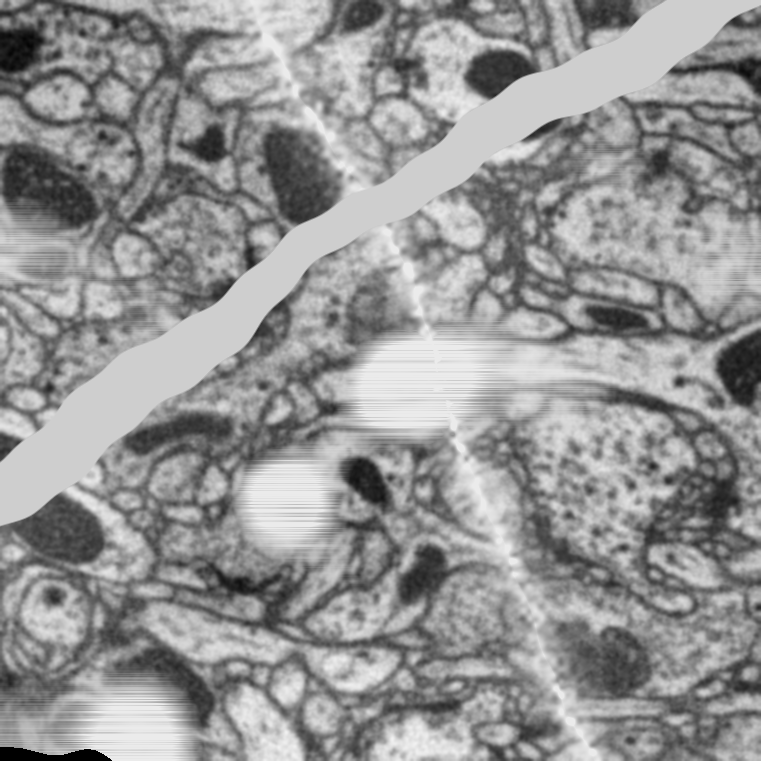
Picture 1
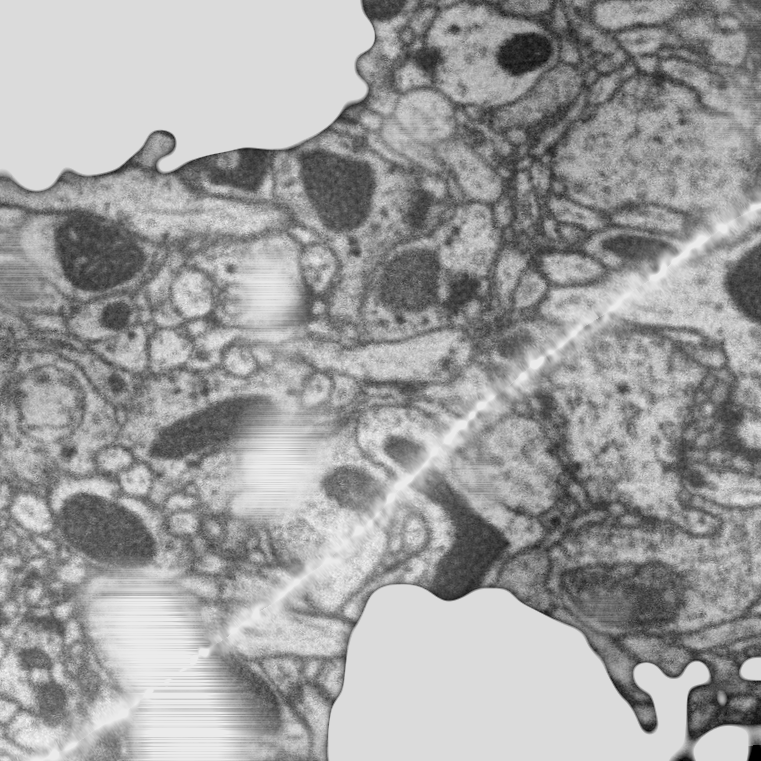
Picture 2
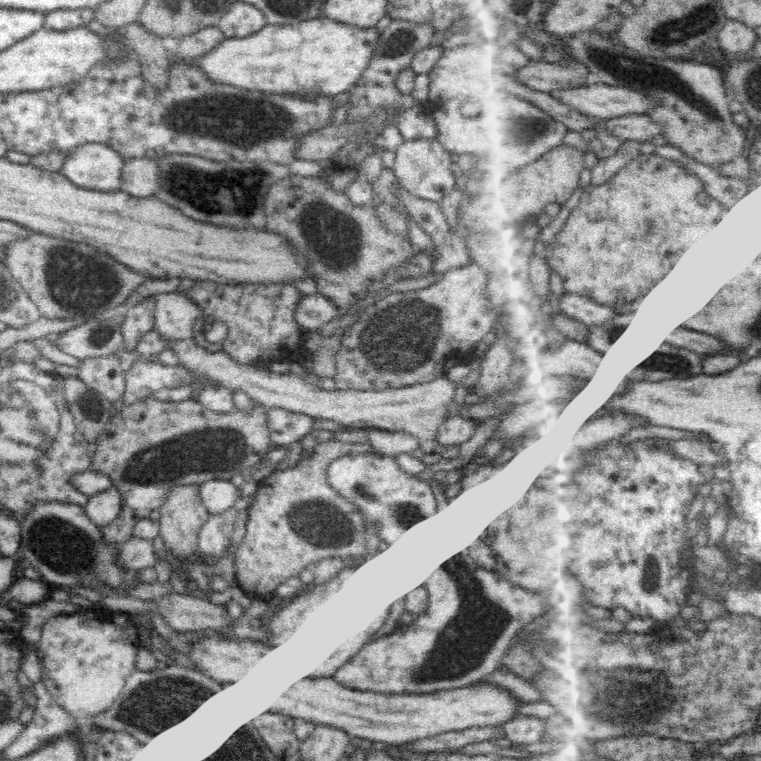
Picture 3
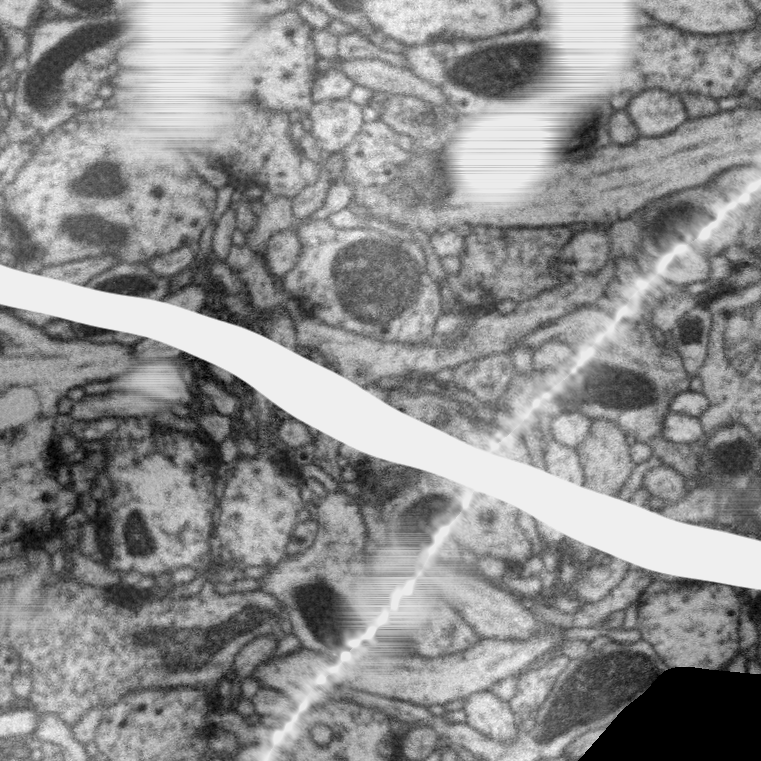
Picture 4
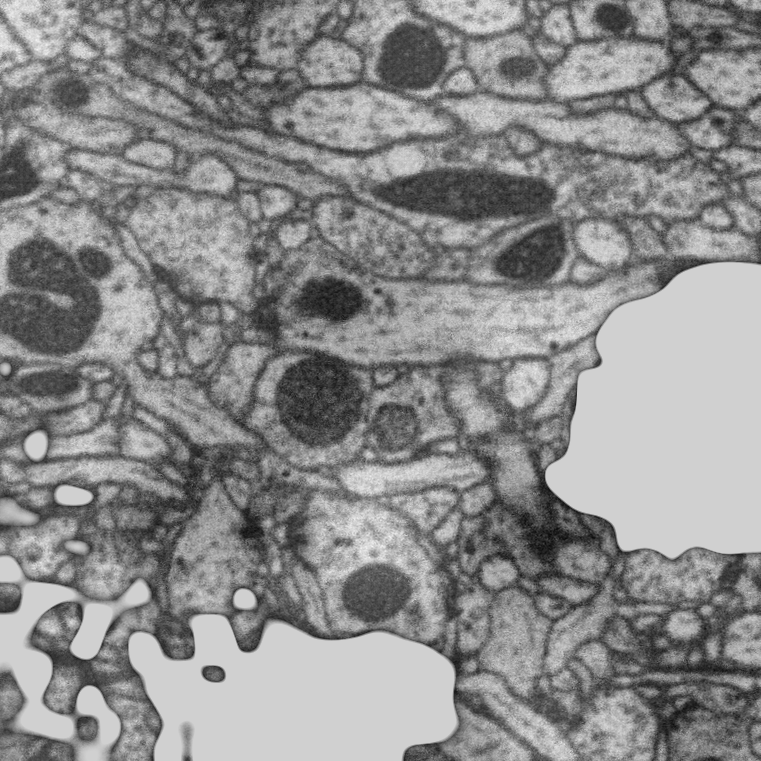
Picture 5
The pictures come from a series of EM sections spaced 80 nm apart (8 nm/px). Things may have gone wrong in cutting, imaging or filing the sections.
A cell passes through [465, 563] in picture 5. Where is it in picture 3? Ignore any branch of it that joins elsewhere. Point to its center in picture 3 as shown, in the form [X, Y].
[147, 449]

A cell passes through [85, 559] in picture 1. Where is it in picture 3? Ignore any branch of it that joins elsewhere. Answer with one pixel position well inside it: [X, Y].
[57, 540]

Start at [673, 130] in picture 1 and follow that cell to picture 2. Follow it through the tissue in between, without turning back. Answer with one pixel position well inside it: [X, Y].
[635, 42]

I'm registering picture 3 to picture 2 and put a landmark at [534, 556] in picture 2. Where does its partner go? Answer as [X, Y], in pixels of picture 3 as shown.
[537, 631]

